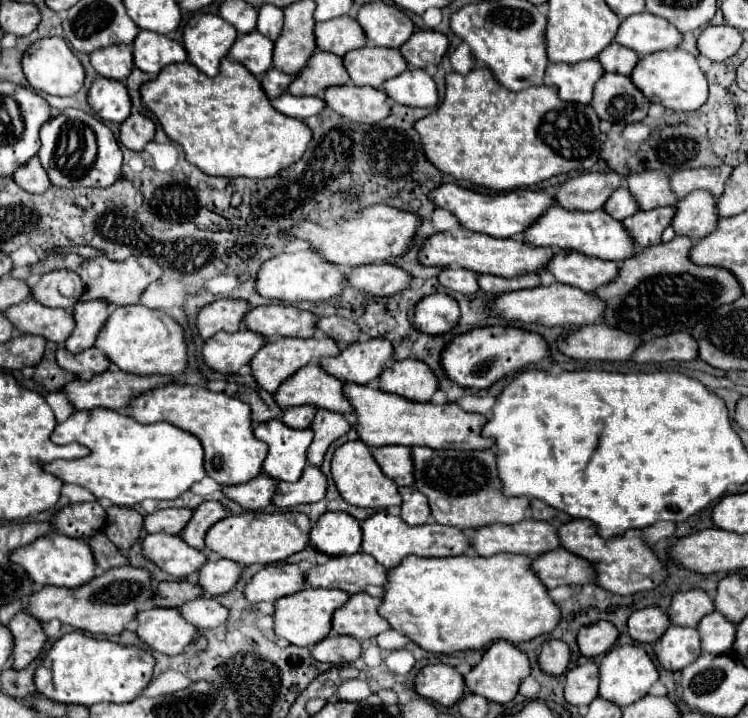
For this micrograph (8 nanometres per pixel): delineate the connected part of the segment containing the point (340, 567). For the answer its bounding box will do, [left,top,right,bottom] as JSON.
[304,553,386,593]

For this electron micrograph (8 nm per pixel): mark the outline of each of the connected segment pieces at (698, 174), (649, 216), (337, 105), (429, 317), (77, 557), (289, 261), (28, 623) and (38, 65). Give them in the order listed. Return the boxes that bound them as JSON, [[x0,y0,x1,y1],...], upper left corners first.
[[670,165,732,199],[622,207,674,247],[324,85,390,123],[412,293,460,335],[10,533,96,587],[256,251,344,303],[8,611,46,671],[24,37,86,97]]

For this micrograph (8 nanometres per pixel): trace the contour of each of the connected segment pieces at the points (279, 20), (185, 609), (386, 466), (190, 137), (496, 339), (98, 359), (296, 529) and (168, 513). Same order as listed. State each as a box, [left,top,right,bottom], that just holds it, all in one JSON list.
[[258,5,284,41],[180,597,228,631],[372,447,410,485],[140,59,312,177],[440,327,548,389],[56,347,110,377],[204,511,310,565],[144,509,190,535]]

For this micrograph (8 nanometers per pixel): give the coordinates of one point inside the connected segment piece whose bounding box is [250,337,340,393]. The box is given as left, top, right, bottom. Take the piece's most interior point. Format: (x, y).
(278, 358)

